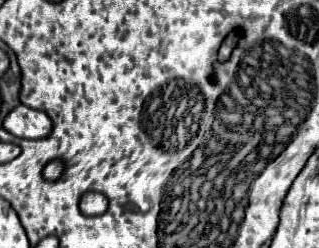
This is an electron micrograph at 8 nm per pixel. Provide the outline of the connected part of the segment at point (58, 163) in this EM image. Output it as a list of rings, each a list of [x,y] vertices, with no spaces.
[[[52,160],[50,164],[44,166],[44,178],[46,180],[58,180],[64,172],[64,162],[62,160]]]

